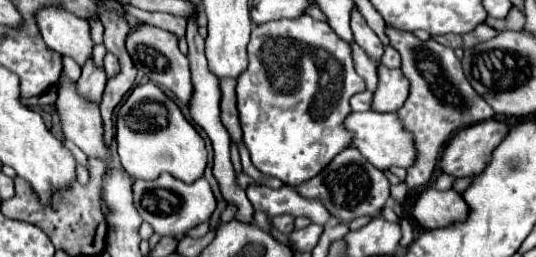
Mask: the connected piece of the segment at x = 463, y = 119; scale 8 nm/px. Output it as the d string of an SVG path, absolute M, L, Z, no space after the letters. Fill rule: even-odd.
M386 24L386 36L390 40L390 46L394 46L400 52L402 72L410 78L410 84L412 84L410 96L406 104L398 110L398 116L402 118L404 128L410 130L416 140L418 160L414 166L408 168L408 176L406 176L406 186L416 188L430 182L434 166L446 142L452 138L452 134L466 126L492 118L494 110L470 86L470 82L462 72L460 60L456 58L452 48L442 46L436 40L422 42L412 32L396 30L390 24Z

